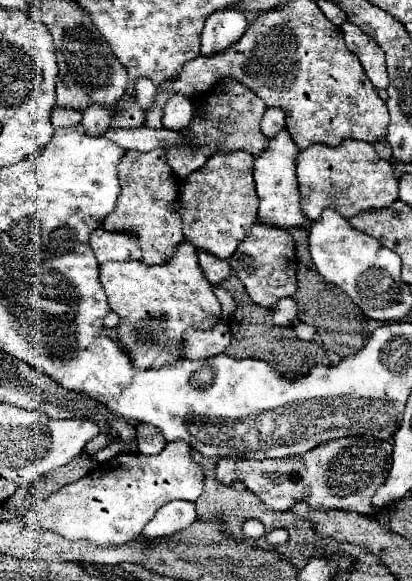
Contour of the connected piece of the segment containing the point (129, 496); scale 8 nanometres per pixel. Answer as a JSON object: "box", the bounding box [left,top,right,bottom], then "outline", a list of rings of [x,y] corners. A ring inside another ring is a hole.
{"box":[16,440,204,546],"outline":[[[174,440],[168,442],[166,448],[156,454],[156,456],[146,456],[146,454],[118,454],[110,462],[100,464],[94,468],[88,476],[80,478],[78,482],[72,482],[58,490],[56,494],[50,494],[44,502],[38,506],[26,510],[24,514],[16,512],[16,518],[22,518],[28,528],[46,528],[46,530],[56,530],[68,540],[86,540],[98,546],[120,546],[138,536],[144,526],[152,520],[152,516],[170,500],[198,500],[202,494],[204,486],[204,472],[202,468],[194,462],[190,454],[190,446],[184,440]]]}

